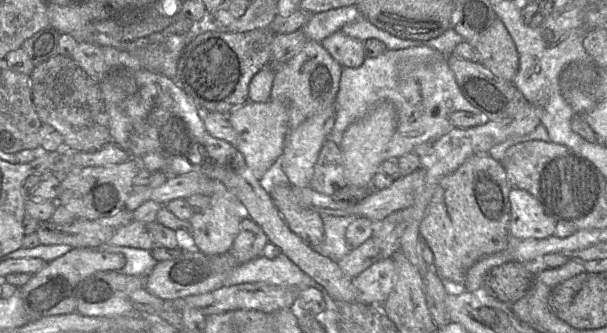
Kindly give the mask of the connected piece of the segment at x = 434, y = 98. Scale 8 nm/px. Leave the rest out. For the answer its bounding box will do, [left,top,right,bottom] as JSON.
[327,47,487,161]

